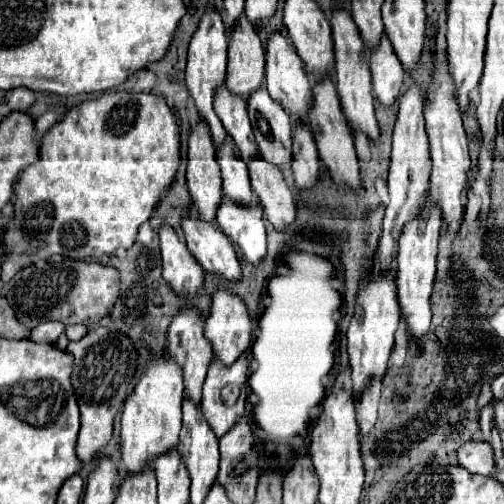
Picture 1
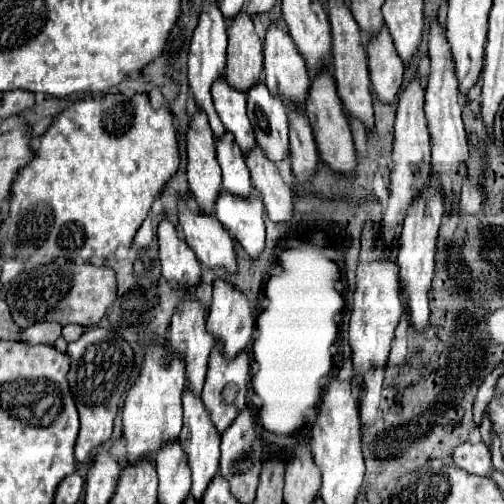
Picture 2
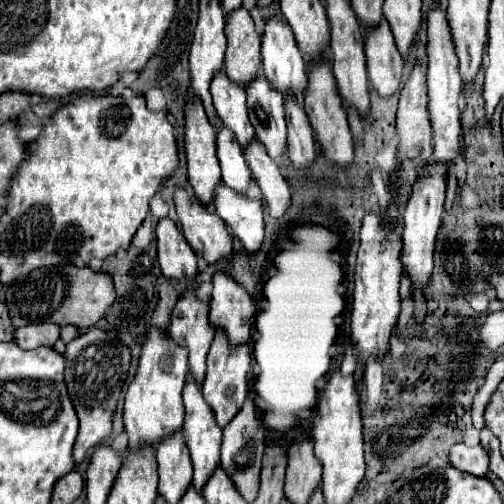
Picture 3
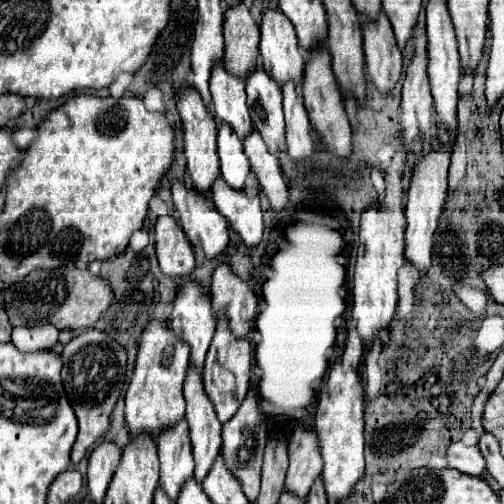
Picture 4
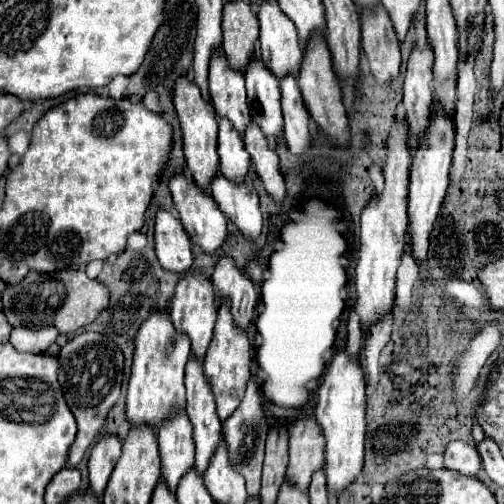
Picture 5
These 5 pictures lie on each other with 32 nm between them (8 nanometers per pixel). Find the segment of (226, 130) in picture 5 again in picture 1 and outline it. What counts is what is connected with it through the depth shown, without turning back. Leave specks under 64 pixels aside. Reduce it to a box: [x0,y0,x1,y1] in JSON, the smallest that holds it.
[218,138,254,206]

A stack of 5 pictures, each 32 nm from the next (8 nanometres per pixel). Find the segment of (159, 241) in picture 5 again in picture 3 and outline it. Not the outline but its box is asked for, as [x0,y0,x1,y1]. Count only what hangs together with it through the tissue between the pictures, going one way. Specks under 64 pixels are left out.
[156,218,198,280]

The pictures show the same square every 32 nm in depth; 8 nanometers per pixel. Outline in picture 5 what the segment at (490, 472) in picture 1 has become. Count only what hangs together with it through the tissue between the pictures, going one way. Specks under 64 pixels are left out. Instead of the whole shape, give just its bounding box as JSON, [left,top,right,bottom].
[444,440,482,476]

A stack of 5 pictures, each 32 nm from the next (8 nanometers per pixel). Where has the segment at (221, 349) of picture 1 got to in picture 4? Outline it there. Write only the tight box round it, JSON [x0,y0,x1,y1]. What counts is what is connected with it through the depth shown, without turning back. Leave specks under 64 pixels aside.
[212,264,256,336]

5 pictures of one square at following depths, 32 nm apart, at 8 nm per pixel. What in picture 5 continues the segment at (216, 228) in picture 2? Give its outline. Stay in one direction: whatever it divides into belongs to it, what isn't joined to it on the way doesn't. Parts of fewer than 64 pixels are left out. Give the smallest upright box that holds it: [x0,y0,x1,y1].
[170,174,226,254]

